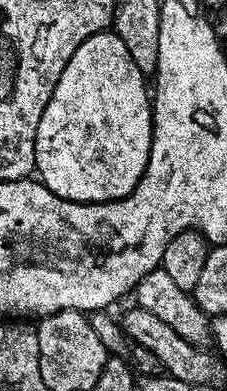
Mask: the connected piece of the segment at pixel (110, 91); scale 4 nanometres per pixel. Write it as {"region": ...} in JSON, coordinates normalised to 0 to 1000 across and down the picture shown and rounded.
{"region":[[[463,77],[366,102],[326,128],[326,138],[308,138],[308,159],[291,159],[291,179],[273,179],[273,199],[256,199],[256,220],[238,220],[238,240],[220,261],[203,261],[203,281],[185,281],[185,302],[167,312],[154,437],[176,468],[203,473],[238,496],[256,496],[256,506],[291,506],[348,522],[463,522],[568,501],[608,476],[643,435],[643,414],[670,381],[670,256],[656,217],[648,225],[634,215],[648,215],[643,197],[617,187],[608,169],[590,164],[590,148],[573,148],[573,128],[555,128],[537,97],[520,97],[507,79]]]}

